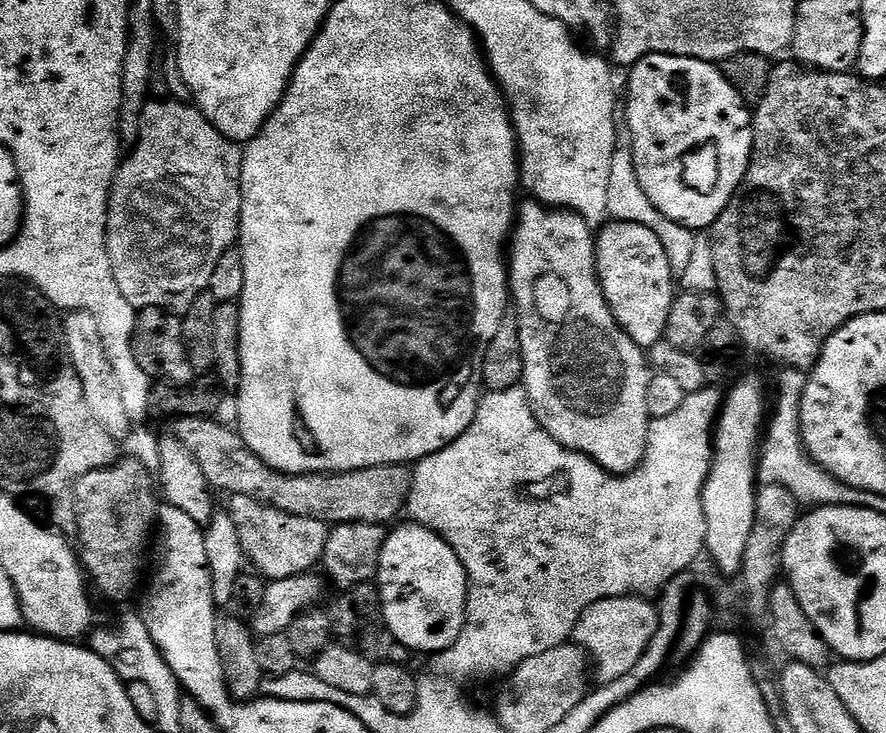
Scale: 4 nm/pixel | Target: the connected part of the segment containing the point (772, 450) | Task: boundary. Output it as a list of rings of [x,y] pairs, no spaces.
[[[785,369],[780,380],[778,411],[769,419],[757,457],[757,481],[760,486],[795,486],[808,484],[812,478],[824,478],[824,469],[804,451],[800,434],[799,404],[807,384],[807,373],[803,369]]]

